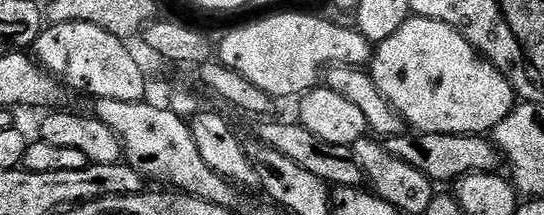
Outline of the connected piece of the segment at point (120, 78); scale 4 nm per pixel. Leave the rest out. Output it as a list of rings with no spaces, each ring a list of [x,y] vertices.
[[[67,22],[66,24],[49,24],[39,34],[39,38],[34,42],[32,55],[38,64],[47,72],[52,72],[62,85],[74,88],[77,92],[86,92],[97,100],[114,100],[115,102],[135,102],[142,103],[145,100],[144,88],[145,77],[138,69],[138,63],[126,51],[122,37],[111,34],[94,24],[87,22]]]

